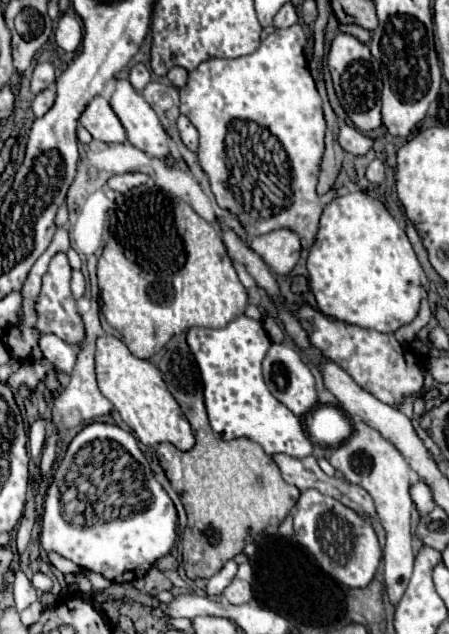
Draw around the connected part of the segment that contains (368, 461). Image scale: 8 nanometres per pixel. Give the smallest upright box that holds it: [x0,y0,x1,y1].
[328,424,416,606]

